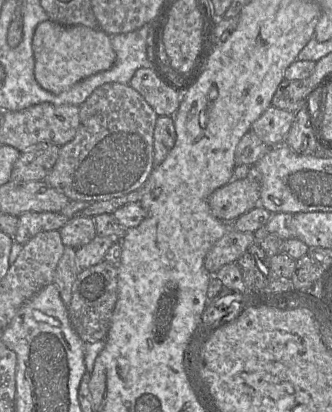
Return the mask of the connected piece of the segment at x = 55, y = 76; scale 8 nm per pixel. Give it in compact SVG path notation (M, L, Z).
M51 20L37 25L32 39L34 76L46 91L58 94L74 84L110 69L116 60L111 39L100 28L63 26Z

